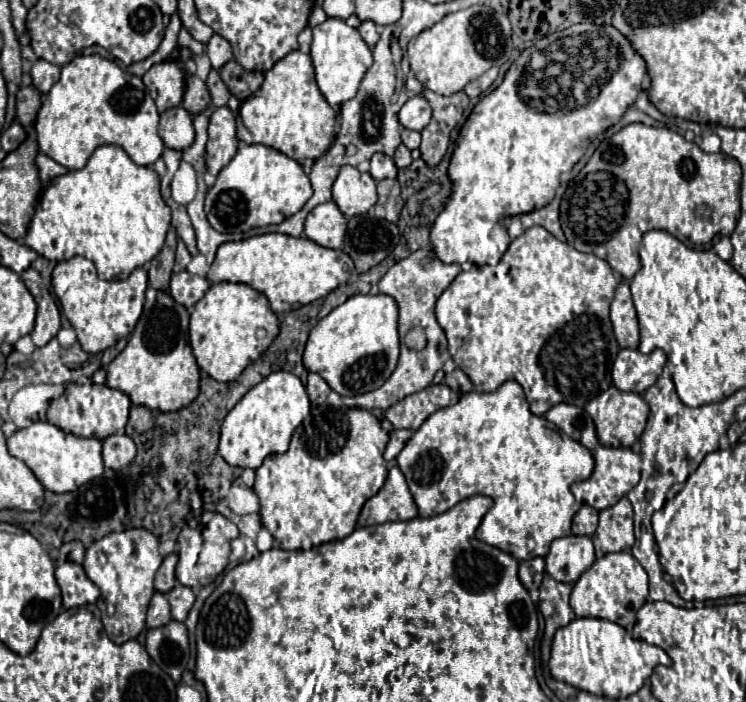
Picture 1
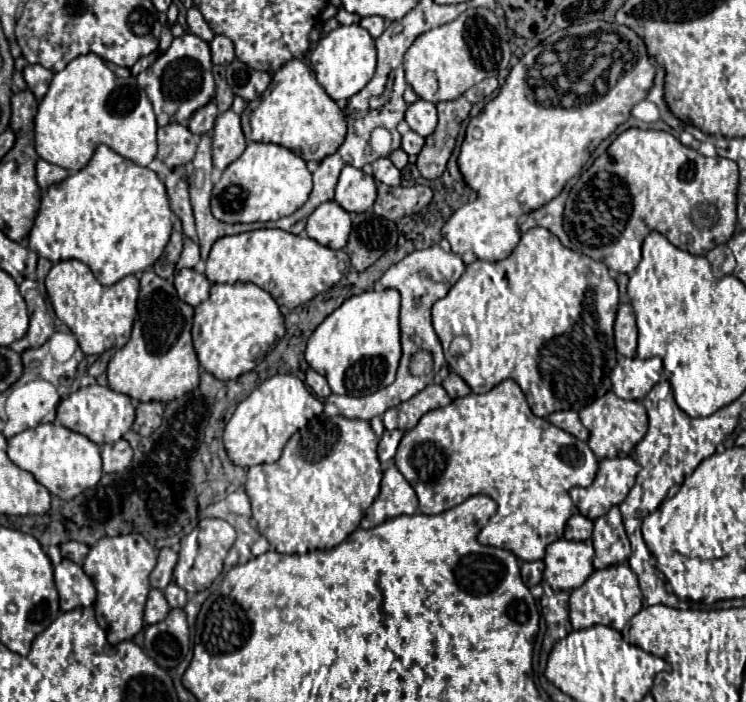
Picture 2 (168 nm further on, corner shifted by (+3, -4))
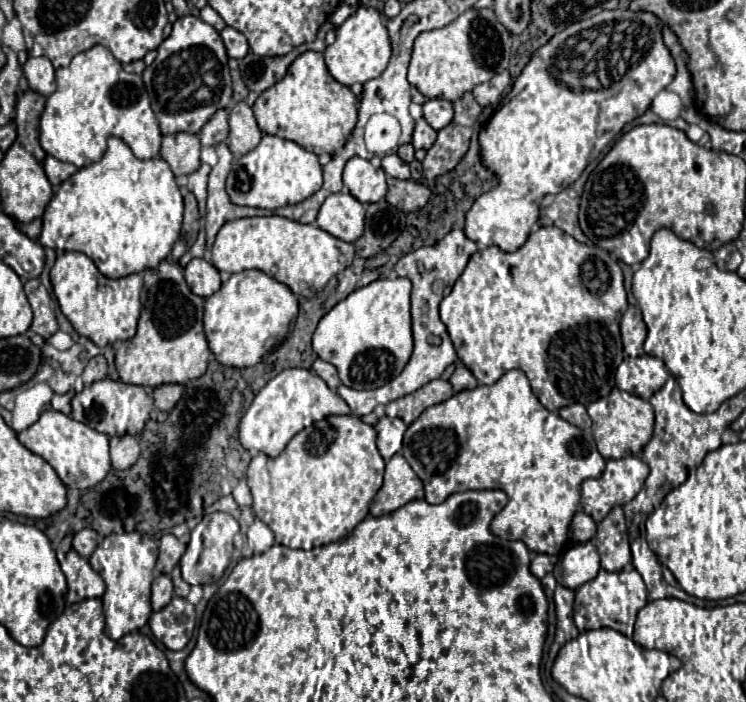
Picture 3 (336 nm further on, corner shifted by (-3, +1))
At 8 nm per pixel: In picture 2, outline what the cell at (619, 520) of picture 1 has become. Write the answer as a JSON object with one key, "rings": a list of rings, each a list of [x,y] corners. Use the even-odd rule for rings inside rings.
{"rings":[[[612,507],[606,515],[594,521],[594,567],[604,569],[614,563],[624,563],[630,557],[630,541],[624,531],[622,515],[618,507]]]}

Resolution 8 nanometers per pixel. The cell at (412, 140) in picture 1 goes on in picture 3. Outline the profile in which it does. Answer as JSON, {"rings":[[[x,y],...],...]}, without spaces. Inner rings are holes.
{"rings":[[[420,118],[420,120],[416,122],[414,136],[412,136],[412,144],[414,144],[414,148],[416,148],[416,150],[418,150],[418,148],[428,150],[428,148],[434,144],[434,140],[436,140],[436,130],[434,130],[424,118]]]}

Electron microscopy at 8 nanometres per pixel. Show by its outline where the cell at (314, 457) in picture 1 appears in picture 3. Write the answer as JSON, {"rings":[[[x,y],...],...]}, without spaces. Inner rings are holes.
{"rings":[[[328,416],[324,418],[322,422],[316,422],[312,424],[310,428],[304,428],[302,432],[298,432],[286,446],[286,450],[276,456],[276,458],[268,458],[266,454],[256,454],[246,470],[246,480],[248,480],[248,488],[252,492],[252,498],[254,498],[254,514],[274,532],[274,538],[276,538],[276,544],[282,544],[282,546],[288,546],[292,549],[311,550],[312,548],[320,547],[330,542],[336,542],[336,540],[342,540],[346,538],[356,524],[360,524],[366,516],[368,516],[368,506],[374,498],[374,494],[378,492],[378,488],[382,486],[384,475],[384,459],[380,456],[378,448],[376,448],[376,430],[374,426],[370,424],[364,424],[358,416]]]}

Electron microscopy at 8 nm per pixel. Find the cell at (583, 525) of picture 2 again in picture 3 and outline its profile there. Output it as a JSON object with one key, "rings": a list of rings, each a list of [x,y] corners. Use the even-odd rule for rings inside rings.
{"rings":[[[576,512],[570,526],[570,534],[574,542],[588,542],[596,534],[596,524],[586,512]]]}

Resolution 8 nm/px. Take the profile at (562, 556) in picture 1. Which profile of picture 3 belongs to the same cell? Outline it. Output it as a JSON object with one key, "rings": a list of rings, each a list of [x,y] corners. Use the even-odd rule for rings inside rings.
{"rings":[[[592,542],[574,544],[562,556],[562,586],[576,590],[584,582],[596,578],[600,570],[600,556]]]}

